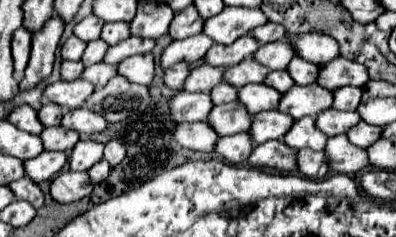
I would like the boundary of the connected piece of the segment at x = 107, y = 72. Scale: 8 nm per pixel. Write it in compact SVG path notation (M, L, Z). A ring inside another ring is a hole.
M99 62L95 66L85 68L81 78L87 78L89 82L93 82L95 86L103 86L109 82L109 78L117 76L117 64L107 64L107 62Z

